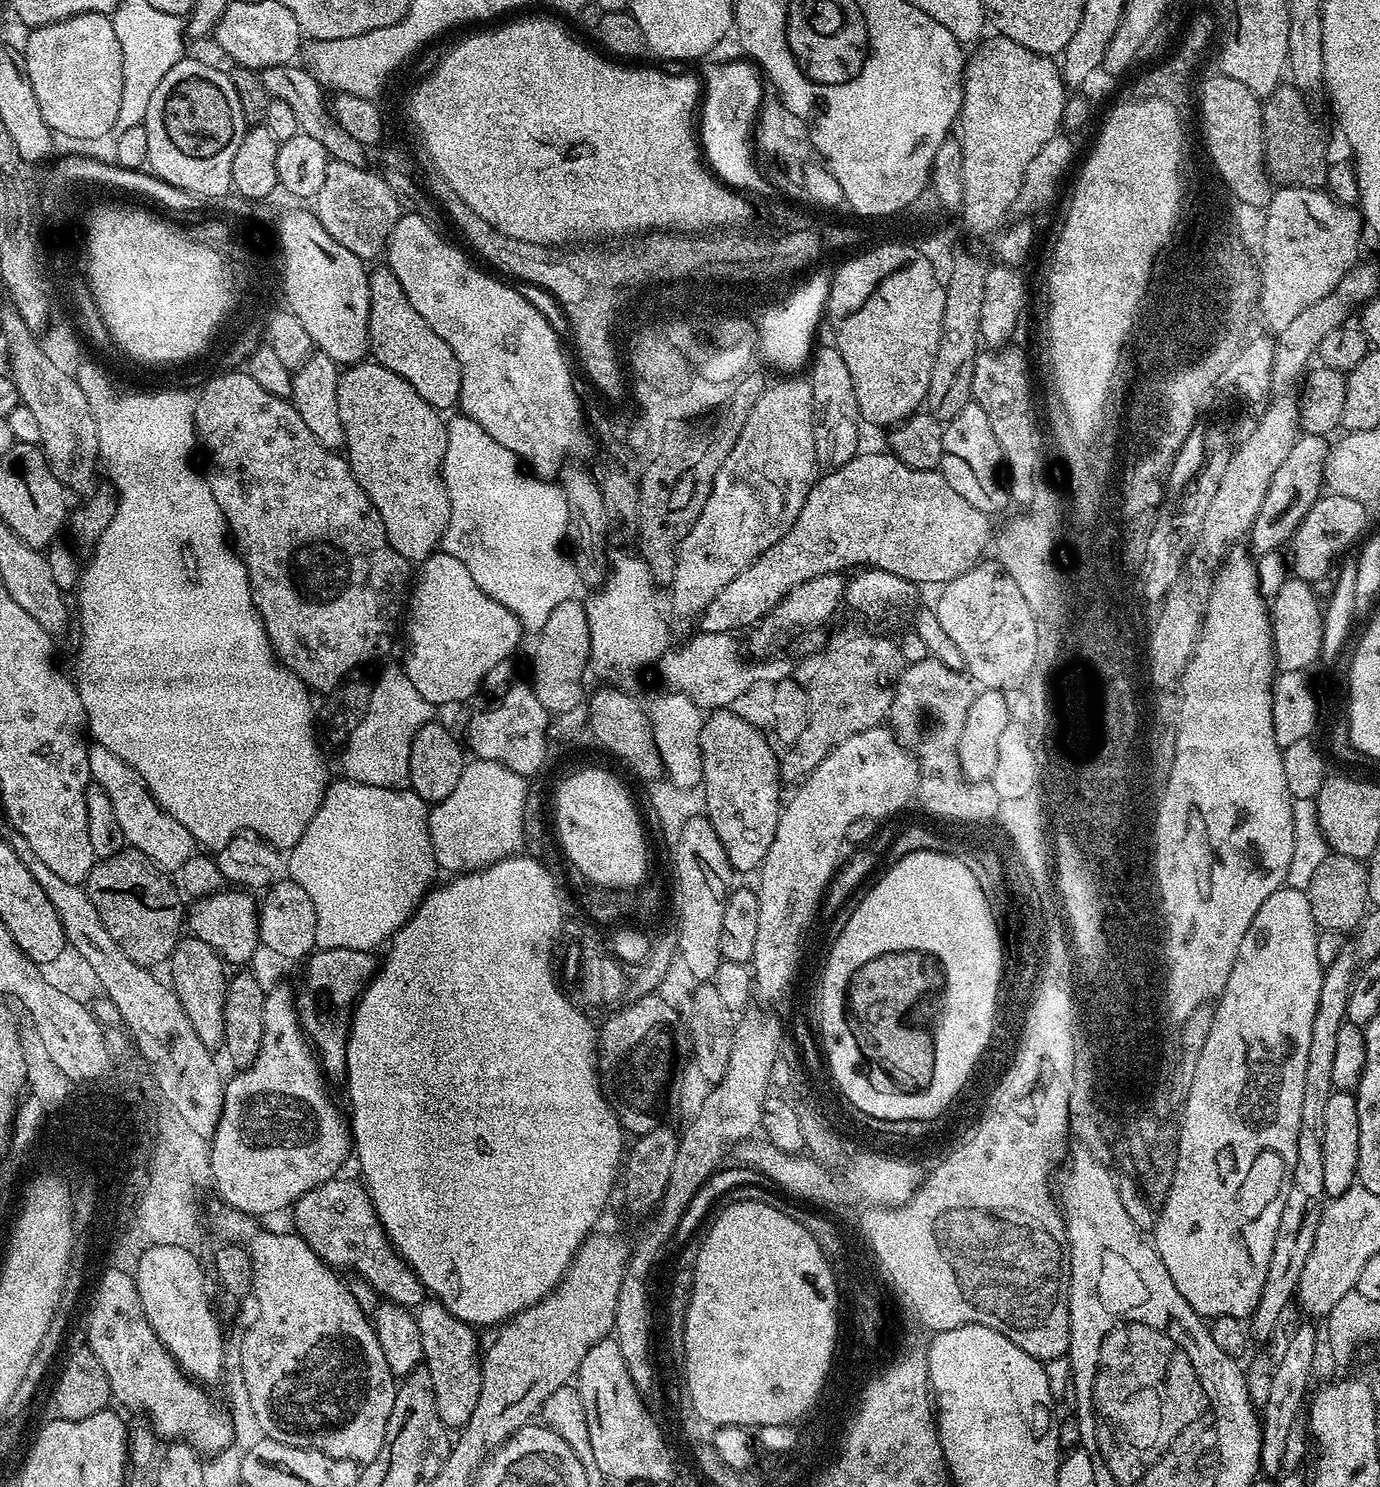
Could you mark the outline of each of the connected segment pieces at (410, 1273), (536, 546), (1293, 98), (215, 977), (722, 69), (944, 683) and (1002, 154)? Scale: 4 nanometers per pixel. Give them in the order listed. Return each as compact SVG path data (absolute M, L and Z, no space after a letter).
M333 1178L327 1180L324 1184L314 1186L314 1190L302 1194L302 1198L296 1200L296 1203L290 1209L292 1220L296 1223L296 1228L294 1227L295 1235L301 1236L310 1246L310 1250L314 1250L314 1254L324 1261L329 1268L333 1270L345 1268L346 1271L352 1272L348 1274L355 1274L370 1286L374 1286L376 1293L387 1303L400 1304L409 1310L419 1308L426 1299L424 1288L420 1285L420 1279L416 1277L414 1270L409 1264L404 1263L404 1260L392 1247L392 1243L389 1242L384 1227L380 1225L374 1206L370 1202L368 1191L365 1190L359 1179L340 1179Z
M456 414L453 420L449 419L447 421L446 427L448 433L446 434L446 454L444 455L442 471L444 473L446 494L450 498L450 522L446 526L444 537L440 540L440 548L446 554L458 558L458 562L462 562L462 566L466 566L466 570L470 570L470 578L474 578L474 582L478 582L480 589L490 598L494 598L494 602L502 602L502 606L506 606L506 610L510 610L515 614L527 631L529 628L532 634L538 634L542 630L542 626L546 626L546 618L550 618L550 614L554 614L554 610L558 606L562 606L562 602L573 599L577 595L577 573L573 559L565 548L568 518L564 491L559 483L553 482L548 478L541 478L535 474L529 474L525 471L521 461L516 459L513 452L506 450L506 446L498 446L498 442L494 442L494 438L490 438L490 434L486 434L482 430L482 426L478 426L478 422L474 422L468 416Z
M1281 86L1263 101L1264 109L1264 169L1273 185L1286 188L1324 188L1328 183L1330 156L1324 153L1324 136L1312 116L1303 116L1300 107L1305 97L1295 86Z
M188 934L176 941L176 949L170 957L171 964L171 988L176 992L186 1016L190 1018L195 1033L204 1046L211 1050L219 1049L224 1042L224 1007L229 981L229 977L224 976L225 961L214 950L210 950L206 942Z
M745 61L708 64L701 74L704 89L698 120L701 151L708 166L728 187L750 194L754 192L764 198L777 197L775 186L759 172L754 151L755 126L764 84L759 69L751 61Z
M931 658L923 659L914 661L910 666L908 664L895 680L895 692L887 723L895 732L896 741L904 747L905 752L912 753L918 765L918 796L919 799L924 799L924 804L933 817L940 812L968 812L968 808L980 808L980 796L976 796L976 792L964 792L968 781L960 771L956 749L966 726L966 714L972 705L973 685L963 671L955 672L950 670L950 666L942 666L942 662Z
M994 36L994 39L986 42L983 41L976 49L976 54L967 59L964 72L964 90L963 90L963 106L958 117L958 126L960 128L959 141L962 146L963 173L962 173L962 190L964 191L964 207L962 215L964 215L963 235L968 235L972 240L980 240L983 236L988 236L1001 231L1000 223L1004 220L1004 215L1020 199L1020 187L1024 184L1024 175L1026 174L1026 166L1030 166L1030 158L1034 158L1034 154L1038 154L1038 150L1042 150L1042 146L1046 146L1046 142L1050 142L1058 135L1059 128L1062 123L1063 110L1068 99L1068 92L1063 77L1060 74L1059 65L1047 56L1040 56L1036 52L1028 51L1024 46L1018 45L1012 39L1006 39L1001 36Z

